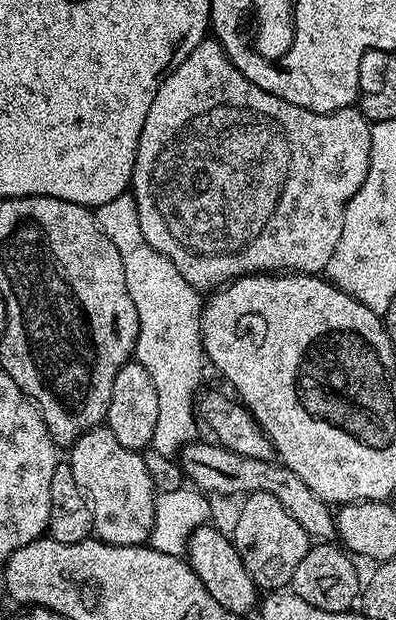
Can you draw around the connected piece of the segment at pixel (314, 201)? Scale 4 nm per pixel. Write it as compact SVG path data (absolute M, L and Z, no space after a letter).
M207 36L200 44L196 44L196 48L192 48L192 52L188 52L188 60L184 60L184 64L180 64L176 72L169 74L164 84L160 84L160 92L156 92L156 100L152 100L152 108L148 108L148 117L144 119L132 179L132 193L136 200L136 212L140 216L140 228L144 231L144 240L148 240L148 244L152 244L156 252L168 256L168 260L176 264L176 272L180 272L180 276L184 276L184 280L188 280L188 284L192 284L200 292L213 291L245 274L293 272L321 275L328 260L332 260L332 252L336 252L336 244L340 241L348 200L356 196L360 184L364 184L364 176L368 176L370 127L371 123L354 106L331 114L308 112L308 108L296 108L296 104L288 104L288 100L280 100L280 96L272 96L272 92L256 88L256 84L252 84L248 76L241 74L236 64L232 64L217 38Z

